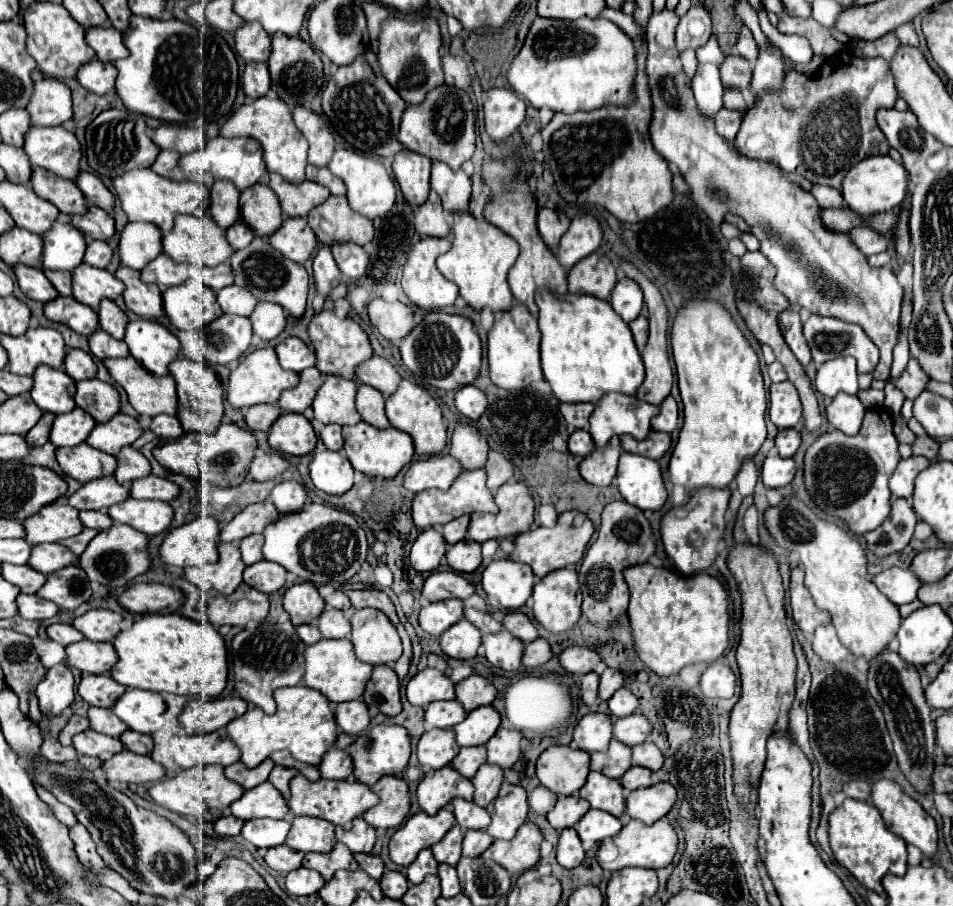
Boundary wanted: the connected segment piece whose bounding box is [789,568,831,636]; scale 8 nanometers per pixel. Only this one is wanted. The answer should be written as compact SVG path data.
M795 568L791 572L791 588L789 588L789 596L791 596L791 610L793 610L793 620L797 622L797 626L811 636L815 632L815 628L819 624L829 624L829 614L825 610L819 610L813 604L813 598L809 596L805 584L803 584L803 572L801 568Z

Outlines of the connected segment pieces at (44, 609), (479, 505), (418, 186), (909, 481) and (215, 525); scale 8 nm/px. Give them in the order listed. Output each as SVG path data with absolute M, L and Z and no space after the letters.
M17 596L17 610L19 616L25 620L47 620L57 614L57 606L49 604L47 600L41 600L37 596Z
M485 469L463 470L457 480L451 484L449 490L425 490L415 494L413 498L413 522L417 528L427 528L433 524L447 524L453 518L459 518L461 514L473 514L473 512L487 512L495 514L497 506L493 502L491 492L485 486Z
M403 148L393 158L393 174L395 180L405 196L405 200L415 208L425 202L425 196L429 196L429 172L431 172L431 160Z
M911 456L907 460L901 460L893 476L889 478L889 488L893 496L897 498L911 498L913 496L913 482L917 474L925 468L929 468L929 460L923 456Z
M199 516L189 524L167 532L159 554L165 564L187 568L217 562L219 522L213 516Z

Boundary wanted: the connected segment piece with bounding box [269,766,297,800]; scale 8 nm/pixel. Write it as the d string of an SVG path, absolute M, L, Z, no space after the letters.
M275 766L269 774L269 782L281 792L285 800L289 800L289 780L297 774L295 768L285 768L285 766Z

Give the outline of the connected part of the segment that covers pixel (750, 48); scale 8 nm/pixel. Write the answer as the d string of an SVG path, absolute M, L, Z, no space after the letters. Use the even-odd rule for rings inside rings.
M743 26L741 40L735 44L735 52L739 56L743 56L745 60L749 60L749 62L755 62L757 60L757 42L755 42L753 34L749 32L749 28L745 28L745 26Z

